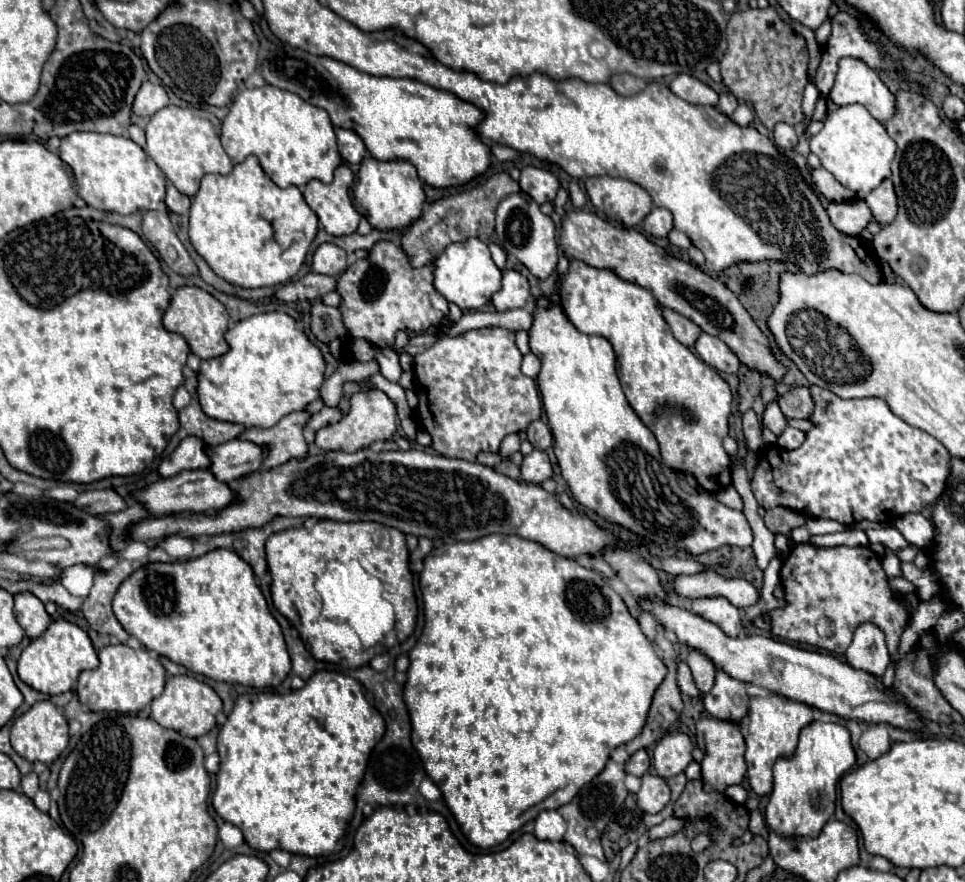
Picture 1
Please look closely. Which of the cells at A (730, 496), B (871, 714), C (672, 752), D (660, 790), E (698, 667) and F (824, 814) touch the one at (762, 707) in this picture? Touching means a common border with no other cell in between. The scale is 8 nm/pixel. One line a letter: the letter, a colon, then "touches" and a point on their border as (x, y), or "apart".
A: apart
B: touches (800, 702)
C: apart
D: apart
E: apart
F: touches (787, 758)

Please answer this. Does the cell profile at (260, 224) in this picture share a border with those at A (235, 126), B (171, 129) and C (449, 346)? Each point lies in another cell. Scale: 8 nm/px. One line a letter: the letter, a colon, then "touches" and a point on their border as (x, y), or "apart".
A: touches (267, 174)
B: touches (211, 173)
C: apart

